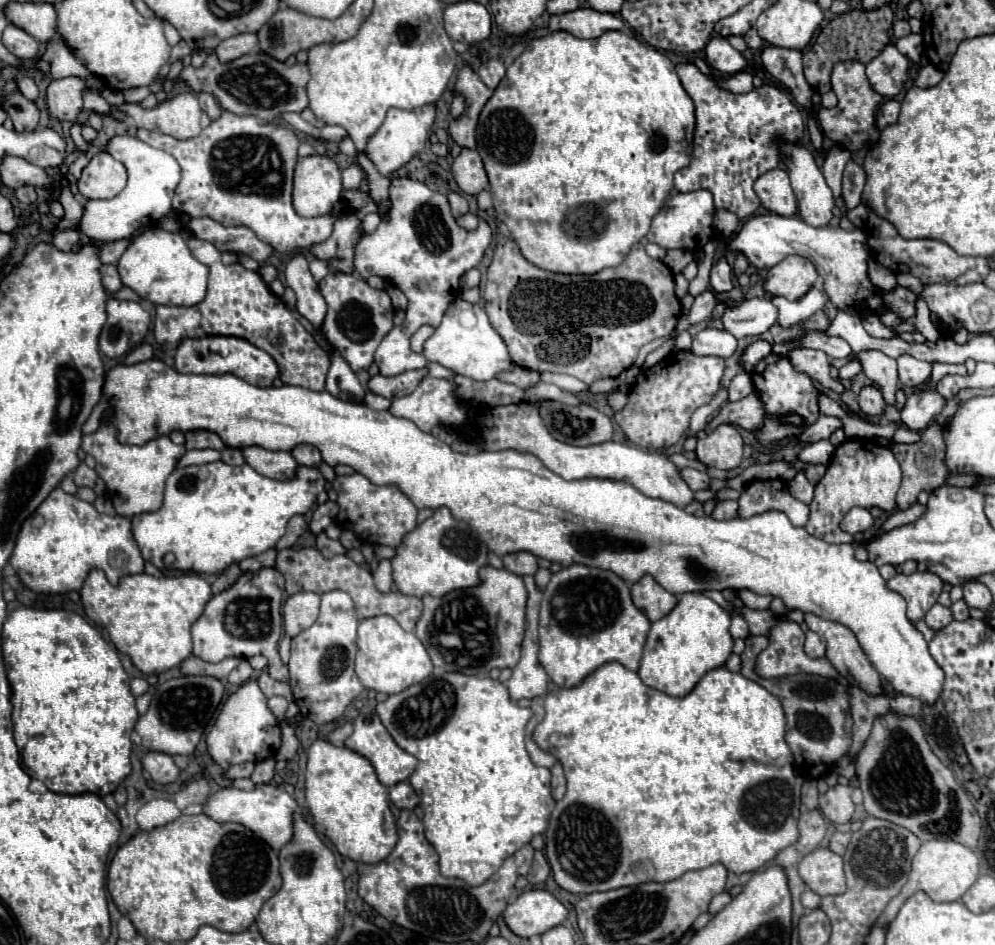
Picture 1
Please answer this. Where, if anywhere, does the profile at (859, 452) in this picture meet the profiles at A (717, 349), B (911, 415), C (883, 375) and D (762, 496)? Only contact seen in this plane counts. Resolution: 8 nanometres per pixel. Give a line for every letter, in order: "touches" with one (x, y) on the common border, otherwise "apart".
A: apart
B: apart
C: apart
D: touches (808, 516)

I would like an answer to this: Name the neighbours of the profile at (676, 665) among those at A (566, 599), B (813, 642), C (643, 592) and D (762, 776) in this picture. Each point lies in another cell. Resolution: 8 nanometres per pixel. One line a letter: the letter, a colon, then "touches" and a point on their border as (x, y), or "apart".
A: touches (643, 646)
B: apart
C: touches (668, 612)
D: touches (673, 695)

